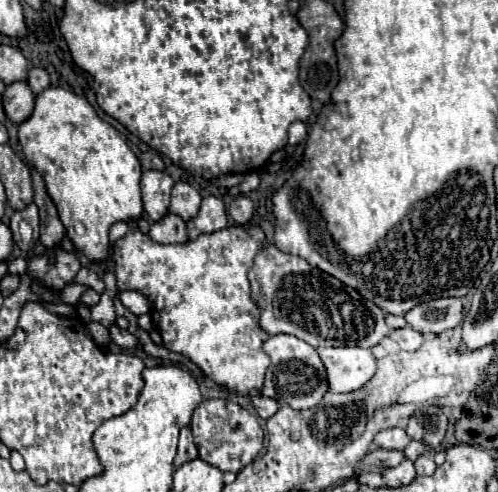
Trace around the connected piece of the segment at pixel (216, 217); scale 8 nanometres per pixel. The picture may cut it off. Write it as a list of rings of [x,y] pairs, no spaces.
[[[209,195],[209,197],[203,197],[201,209],[199,209],[197,217],[193,217],[187,223],[187,229],[189,229],[189,237],[195,239],[201,233],[219,231],[225,225],[227,225],[227,213],[225,213],[223,199],[215,197],[215,195]]]

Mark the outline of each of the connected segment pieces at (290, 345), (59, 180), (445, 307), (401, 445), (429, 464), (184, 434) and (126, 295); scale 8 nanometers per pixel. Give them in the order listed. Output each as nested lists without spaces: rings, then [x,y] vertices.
[[[273,335],[265,341],[263,351],[271,357],[271,365],[267,369],[261,395],[271,397],[279,405],[289,405],[293,409],[311,409],[323,399],[329,383],[325,377],[325,365],[319,359],[315,347],[293,335]]]
[[[49,87],[37,95],[33,113],[19,125],[19,143],[29,163],[43,175],[47,193],[57,205],[59,217],[67,229],[69,239],[77,251],[93,261],[103,261],[109,255],[109,227],[115,221],[139,219],[143,215],[141,203],[141,165],[135,153],[127,147],[122,135],[107,121],[103,121],[89,101],[63,87]]]
[[[435,299],[421,303],[405,313],[407,323],[419,333],[443,333],[455,329],[463,321],[461,299]]]
[[[387,429],[387,431],[379,431],[375,435],[375,445],[379,449],[405,449],[409,445],[409,435],[403,429]]]
[[[421,455],[415,461],[415,469],[417,469],[417,475],[431,475],[437,469],[437,465],[435,465],[435,461],[433,461],[431,455]]]
[[[183,427],[183,429],[181,429],[181,437],[179,437],[179,451],[177,451],[177,455],[175,455],[173,465],[175,465],[175,467],[181,467],[183,463],[193,461],[193,459],[197,459],[197,457],[199,457],[199,453],[197,453],[197,447],[195,447],[195,443],[193,443],[191,429],[189,429],[189,427]]]
[[[121,291],[121,293],[119,293],[119,299],[121,299],[121,303],[123,303],[133,315],[137,315],[137,317],[151,311],[149,301],[147,301],[139,291]]]

